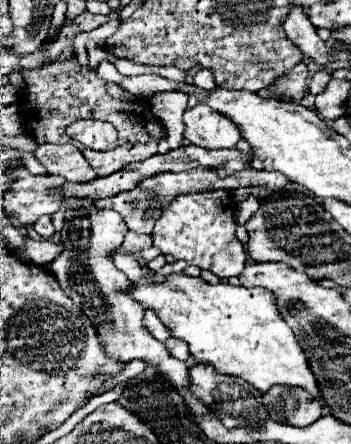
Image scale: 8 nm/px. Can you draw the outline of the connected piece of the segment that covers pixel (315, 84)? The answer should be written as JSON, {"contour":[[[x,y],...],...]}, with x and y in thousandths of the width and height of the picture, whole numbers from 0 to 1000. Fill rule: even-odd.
{"contour":[[[912,158],[912,162],[900,162],[889,176],[883,176],[883,189],[877,189],[877,207],[883,212],[912,212],[912,203],[923,203],[923,194],[934,189],[934,180],[940,180],[946,171],[940,171],[940,158]]]}

